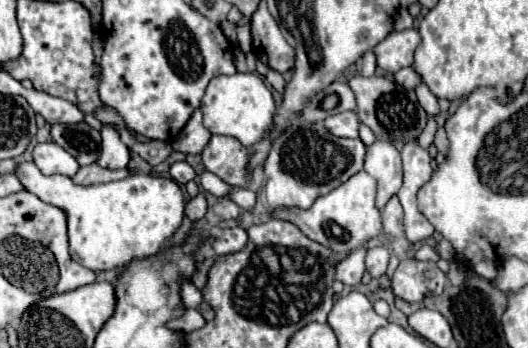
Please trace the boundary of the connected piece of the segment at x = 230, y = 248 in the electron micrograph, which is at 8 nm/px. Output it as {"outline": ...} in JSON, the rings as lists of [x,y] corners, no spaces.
{"outline":[[[234,227],[234,229],[224,229],[222,235],[212,241],[212,247],[218,255],[230,255],[242,251],[246,243],[248,243],[248,233],[242,227]]]}

